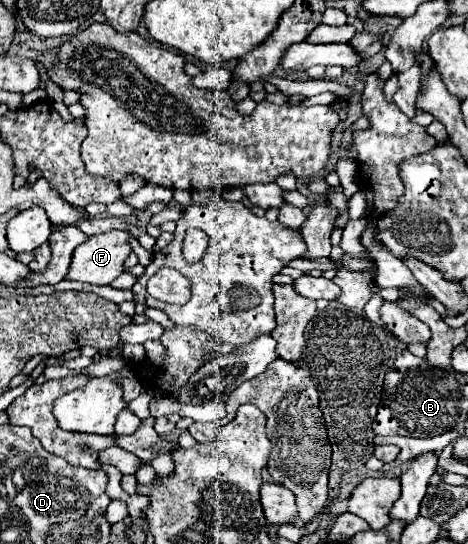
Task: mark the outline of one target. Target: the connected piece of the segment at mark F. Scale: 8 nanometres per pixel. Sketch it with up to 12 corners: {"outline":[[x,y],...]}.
{"outline":[[112,229],[74,251],[66,277],[110,285],[124,271],[130,235]]}

